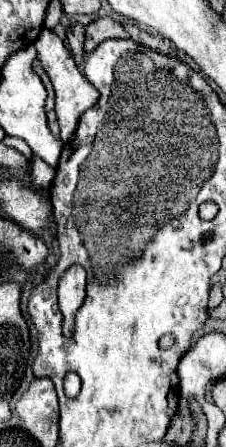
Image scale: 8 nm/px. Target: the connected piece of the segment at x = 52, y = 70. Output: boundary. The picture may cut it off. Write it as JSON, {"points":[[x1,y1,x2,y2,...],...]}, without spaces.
{"points":[[44,28,36,40,36,50,38,50,38,58,54,86,56,92,56,116,58,116,58,124,60,124,60,140,66,144,70,142,76,126,78,126,78,118,82,116,82,112,86,112,88,108,96,106,100,94,98,90,86,80,86,76,82,72,78,72,74,58,70,54,70,50,64,46,62,38,58,38,52,30]]}

